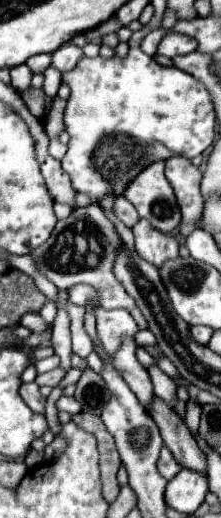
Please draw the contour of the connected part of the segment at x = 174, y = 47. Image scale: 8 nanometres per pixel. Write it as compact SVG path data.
M167 33L159 47L157 47L157 55L165 55L165 57L175 57L175 55L185 55L197 49L195 39L183 35L183 33Z

